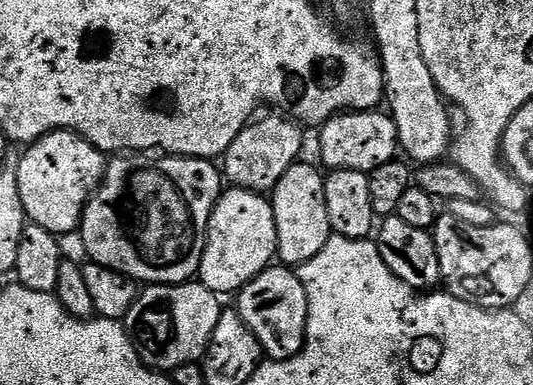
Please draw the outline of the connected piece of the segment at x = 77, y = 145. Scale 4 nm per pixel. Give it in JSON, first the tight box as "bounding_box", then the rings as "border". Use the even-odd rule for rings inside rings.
{"bounding_box":[16,130,107,236],"border":[[[71,130],[45,134],[27,150],[30,151],[16,162],[20,201],[24,203],[27,219],[55,236],[70,234],[73,230],[75,233],[82,225],[84,208],[102,182],[107,155]]]}

